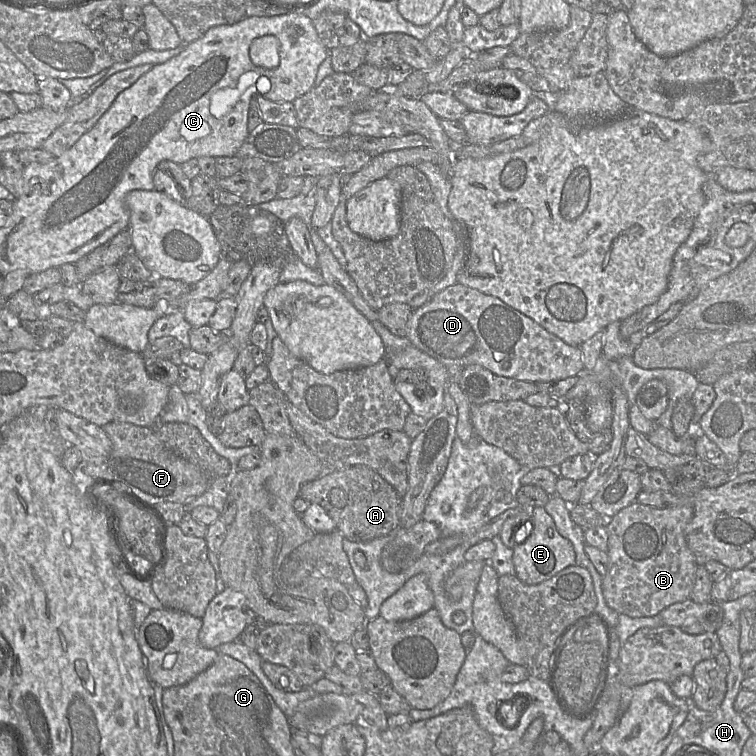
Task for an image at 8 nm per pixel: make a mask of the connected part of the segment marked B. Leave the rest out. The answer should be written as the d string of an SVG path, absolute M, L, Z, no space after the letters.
M683 497L681 506L673 508L655 508L633 502L621 509L607 521L609 559L608 568L602 576L602 592L607 605L618 614L632 618L658 615L672 604L690 599L696 578L696 567L700 562L687 545L686 526L694 514L693 497Z

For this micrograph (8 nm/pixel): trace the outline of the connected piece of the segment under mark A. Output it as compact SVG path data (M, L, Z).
M365 465L328 470L305 483L299 496L320 505L334 521L336 530L354 542L387 536L399 527L401 496L377 472Z

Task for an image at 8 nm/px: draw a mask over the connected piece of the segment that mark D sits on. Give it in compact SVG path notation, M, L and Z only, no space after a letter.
M459 283L436 293L426 304L412 311L407 322L406 337L413 346L445 367L477 364L496 375L516 380L549 382L579 375L583 369L580 347L565 343L498 297L483 294Z

